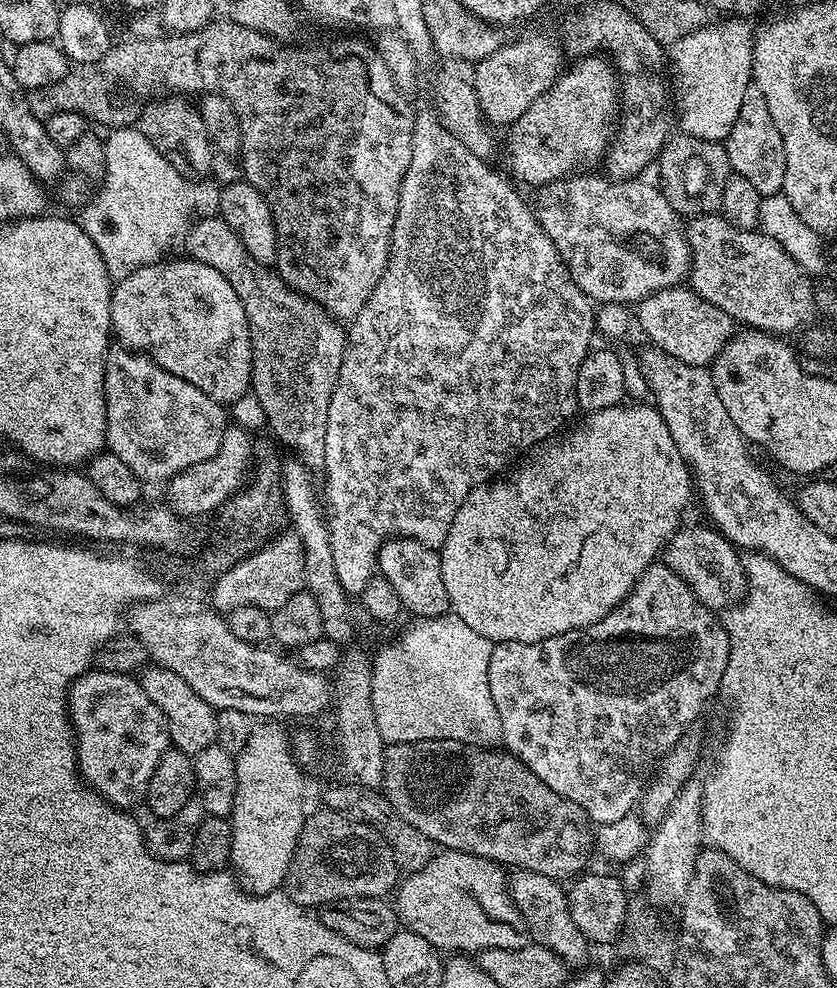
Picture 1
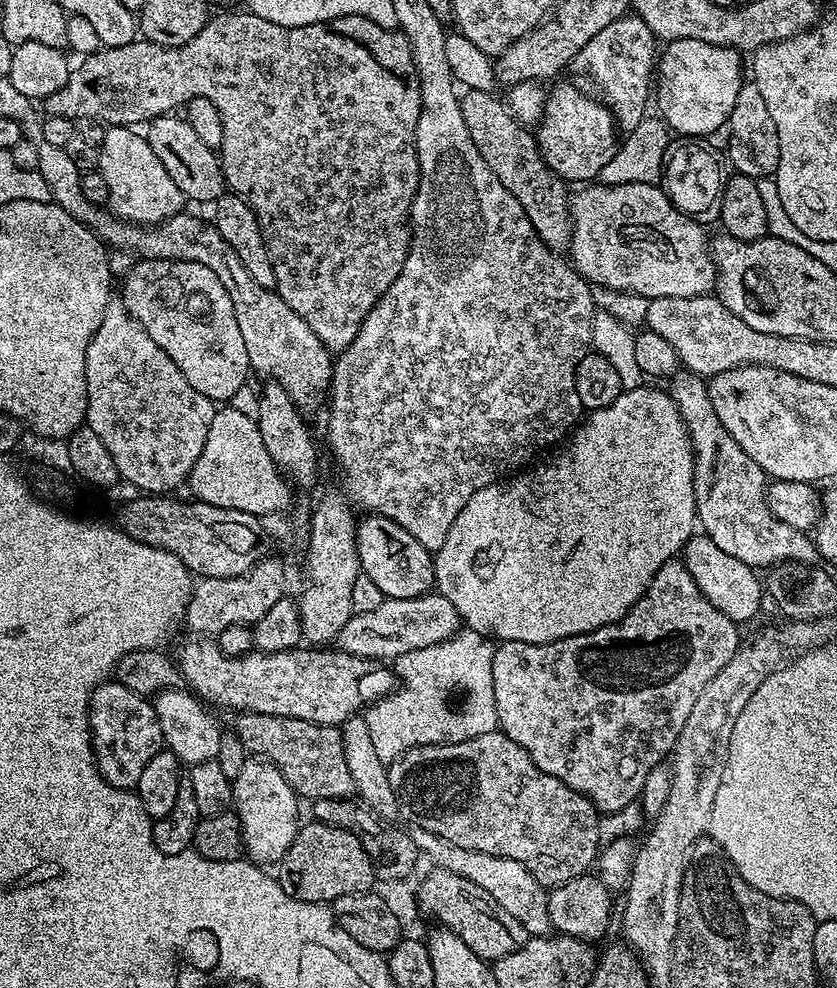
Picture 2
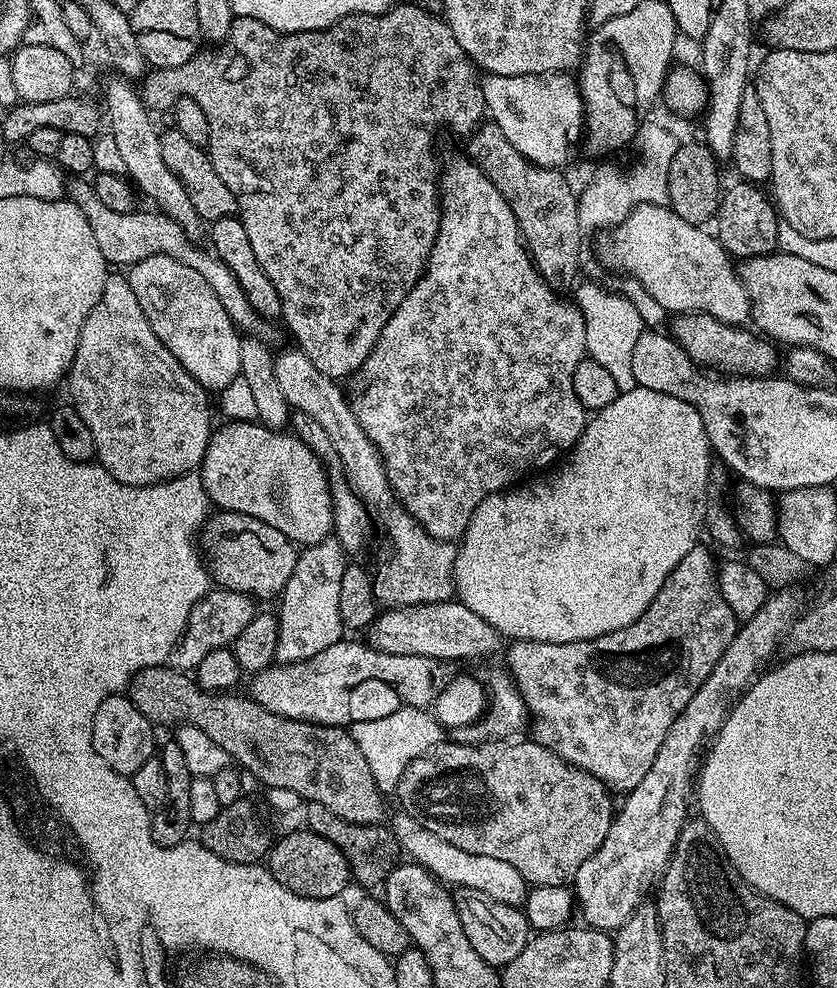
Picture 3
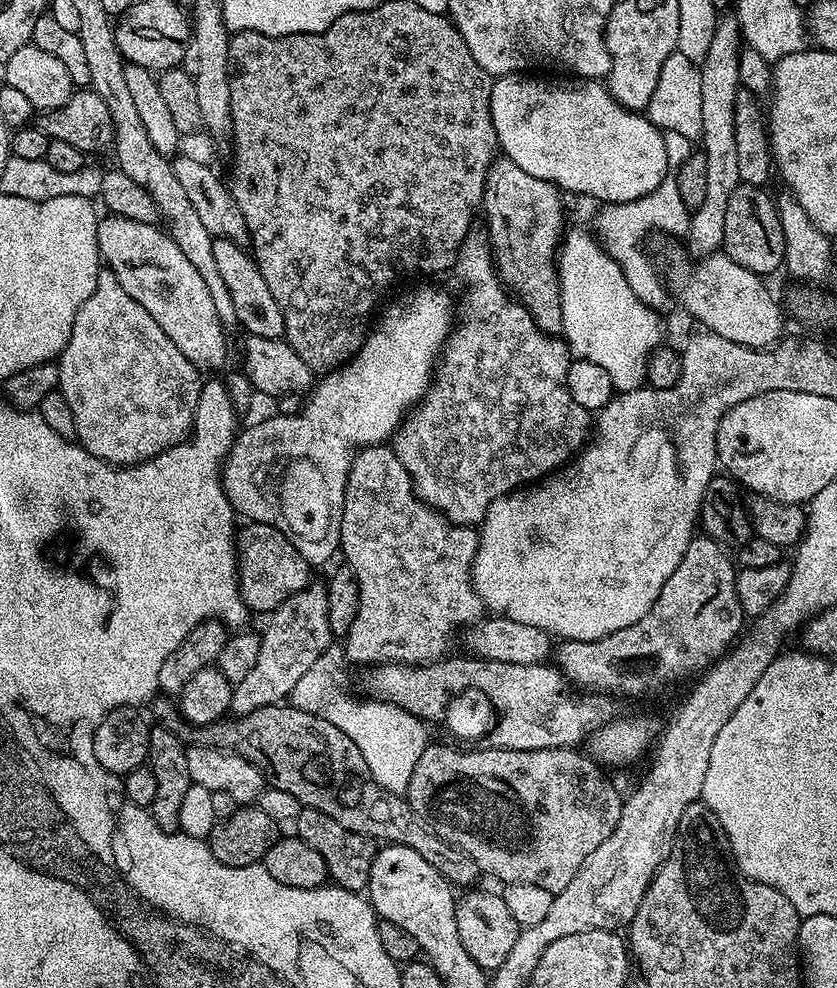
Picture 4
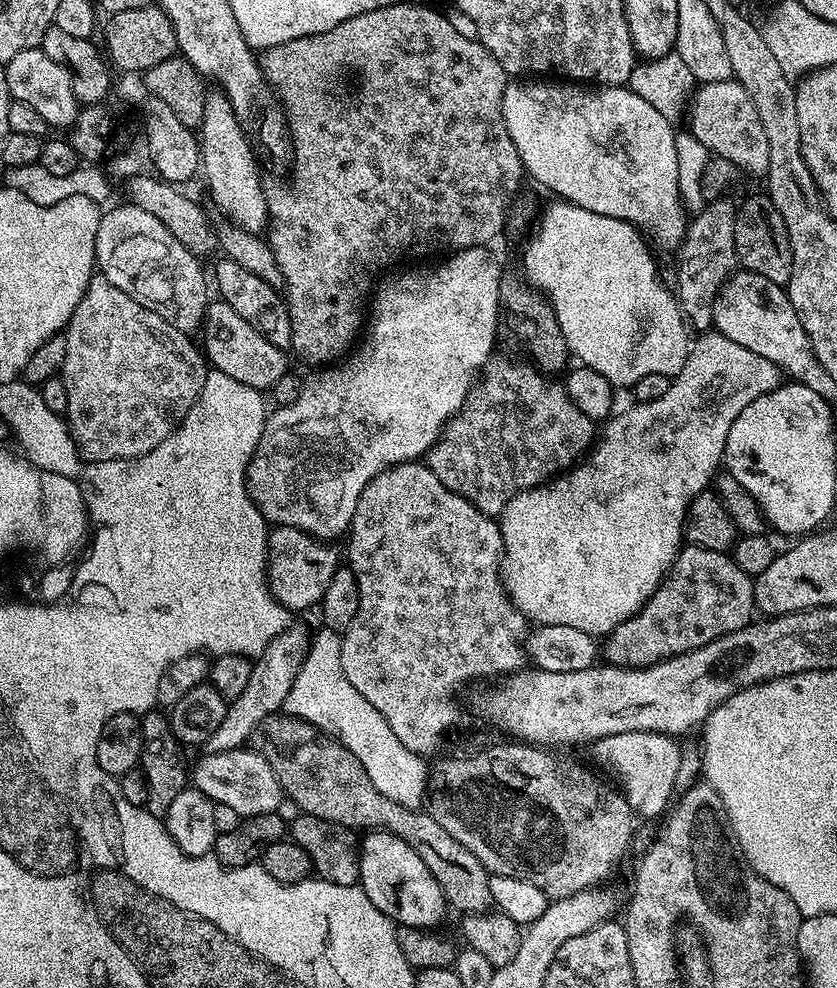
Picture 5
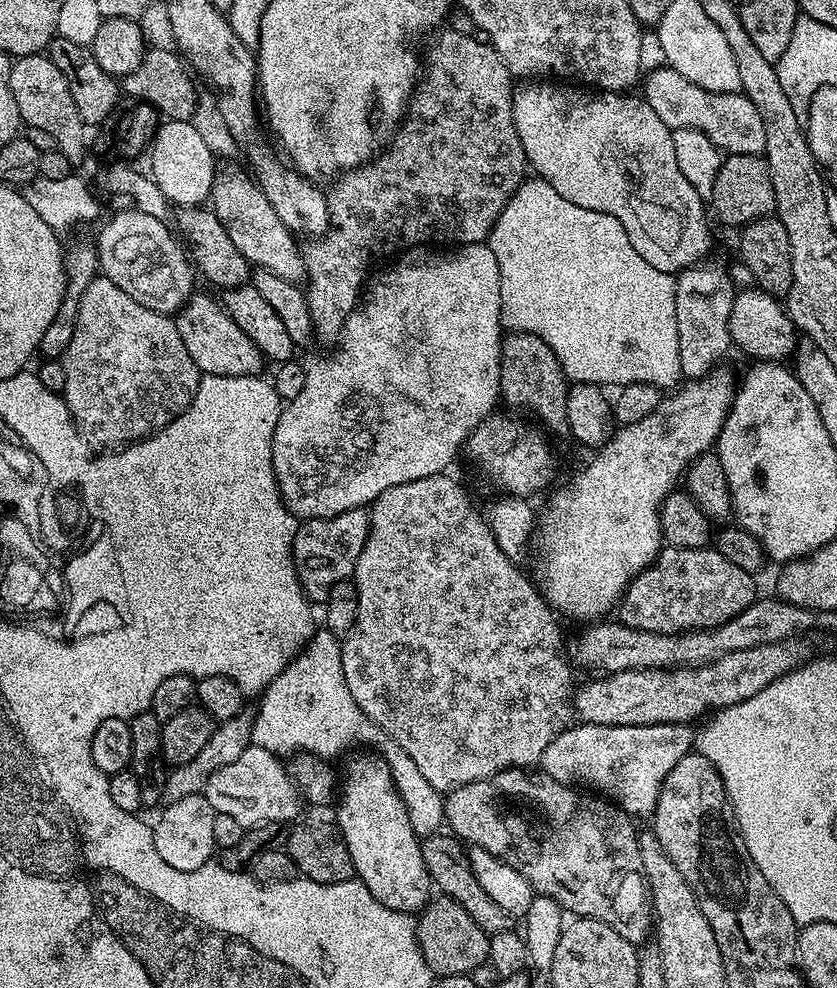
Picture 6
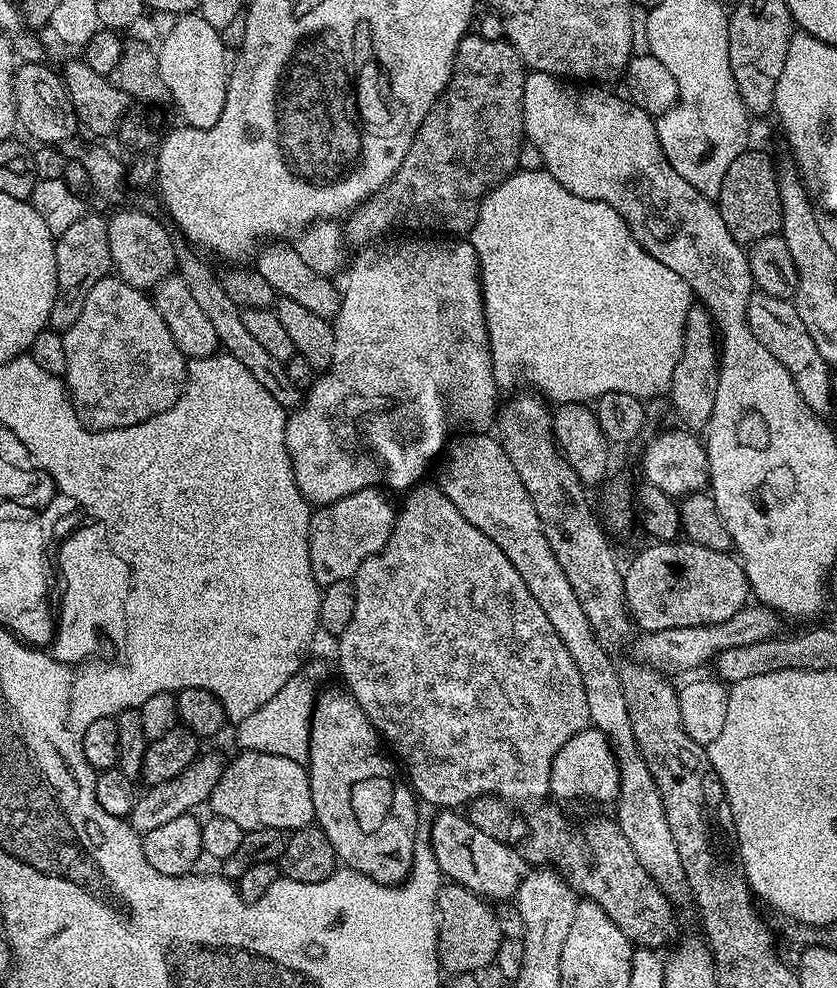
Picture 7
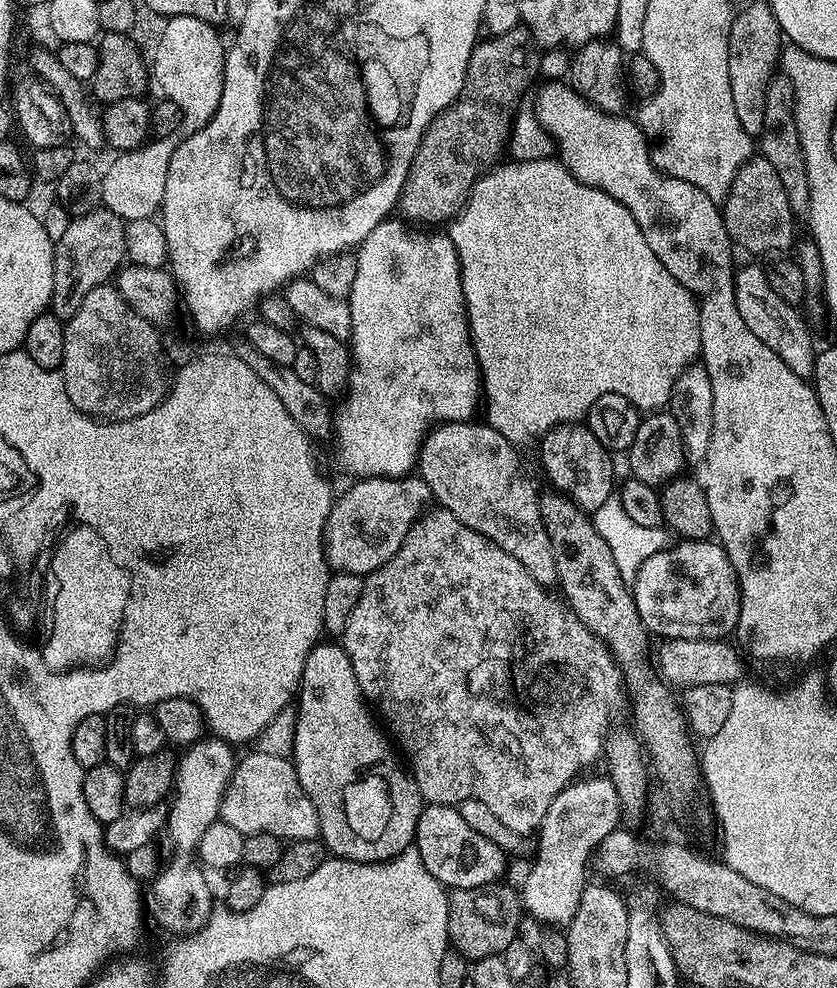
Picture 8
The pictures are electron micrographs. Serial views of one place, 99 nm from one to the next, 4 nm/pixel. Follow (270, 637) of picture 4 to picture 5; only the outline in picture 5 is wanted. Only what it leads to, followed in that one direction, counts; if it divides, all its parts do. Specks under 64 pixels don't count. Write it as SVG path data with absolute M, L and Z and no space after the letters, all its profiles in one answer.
M296 622L289 623L285 630L274 642L270 642L263 653L255 657L252 669L250 670L250 682L238 698L234 698L228 705L226 718L210 734L206 745L208 752L225 752L235 748L243 748L249 743L254 730L268 716L275 716L283 709L286 702L286 694L290 692L290 686L294 684L294 678L302 666L302 662L308 653L308 642L310 632L307 632L302 625Z

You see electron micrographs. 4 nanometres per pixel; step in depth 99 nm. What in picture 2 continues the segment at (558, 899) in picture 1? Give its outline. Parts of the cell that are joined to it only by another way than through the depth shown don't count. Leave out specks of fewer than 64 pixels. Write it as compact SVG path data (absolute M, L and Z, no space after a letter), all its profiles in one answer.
M413 827L410 835L417 853L424 856L439 870L450 870L450 874L458 874L476 886L482 886L506 910L506 914L518 918L518 922L523 926L525 933L529 937L547 936L553 931L548 913L548 892L545 885L539 884L522 866L522 862L514 862L514 858L502 858L494 854L482 854L482 850L466 850L466 846L454 846L454 842L446 842L438 834L430 834L425 828Z

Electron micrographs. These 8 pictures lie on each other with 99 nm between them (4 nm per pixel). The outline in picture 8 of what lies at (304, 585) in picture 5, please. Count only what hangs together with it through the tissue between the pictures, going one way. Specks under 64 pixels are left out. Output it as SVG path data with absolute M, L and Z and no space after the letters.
M419 474L407 476L365 476L352 482L344 493L335 497L328 521L324 527L324 558L329 569L336 572L349 572L365 577L378 570L391 556L399 550L406 534L424 515L432 500L432 492Z

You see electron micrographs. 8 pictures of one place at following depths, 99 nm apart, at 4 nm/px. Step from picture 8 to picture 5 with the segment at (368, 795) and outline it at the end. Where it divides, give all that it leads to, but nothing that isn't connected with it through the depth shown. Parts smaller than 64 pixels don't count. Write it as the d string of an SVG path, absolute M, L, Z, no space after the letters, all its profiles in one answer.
M372 830L365 836L368 837L360 840L359 887L364 889L366 898L397 926L429 930L440 926L446 913L446 901L442 886L434 882L434 874L430 874L426 862L422 862L422 858L393 832Z

